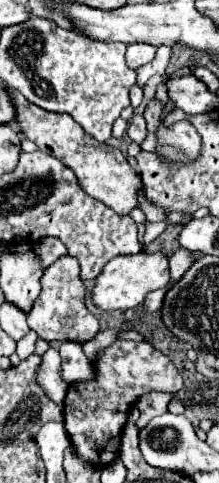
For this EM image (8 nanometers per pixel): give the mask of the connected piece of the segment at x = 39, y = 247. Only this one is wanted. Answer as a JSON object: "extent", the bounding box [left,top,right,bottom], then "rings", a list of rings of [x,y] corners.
{"extent":[33,238,67,268],"rings":[[[43,238],[43,240],[39,240],[37,244],[33,244],[33,248],[35,248],[35,252],[41,256],[45,268],[51,266],[59,256],[67,254],[67,248],[63,246],[63,242],[61,242],[59,238]]]}

